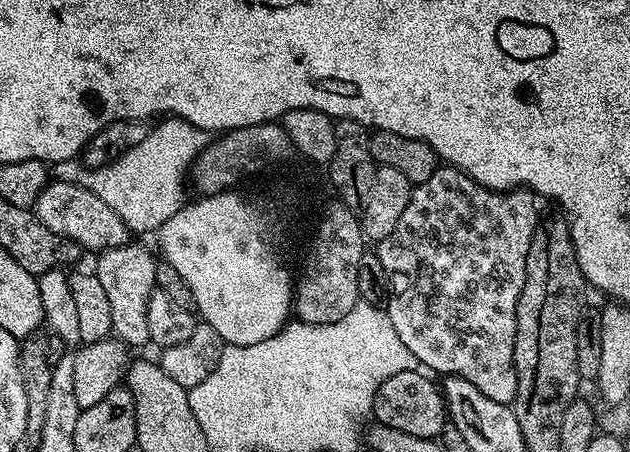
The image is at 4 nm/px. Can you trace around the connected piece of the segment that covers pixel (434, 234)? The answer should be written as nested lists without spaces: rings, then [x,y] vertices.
[[[439,167],[433,172],[431,179],[413,186],[413,194],[407,203],[407,211],[403,211],[395,231],[391,231],[391,235],[387,235],[387,239],[378,241],[375,245],[379,263],[383,263],[389,276],[389,296],[387,298],[389,318],[399,339],[403,339],[407,351],[411,351],[411,355],[415,355],[418,366],[424,367],[426,370],[434,369],[434,371],[429,370],[434,374],[441,373],[440,375],[467,379],[467,383],[479,387],[479,391],[483,391],[483,395],[487,395],[487,399],[495,399],[495,403],[504,405],[509,405],[515,399],[517,390],[517,376],[513,362],[515,331],[517,330],[517,304],[519,295],[523,291],[523,279],[527,275],[527,251],[531,251],[531,239],[538,236],[539,233],[536,203],[538,204],[534,194],[524,187],[504,191],[488,189],[475,183],[475,179],[471,179],[461,169]]]

